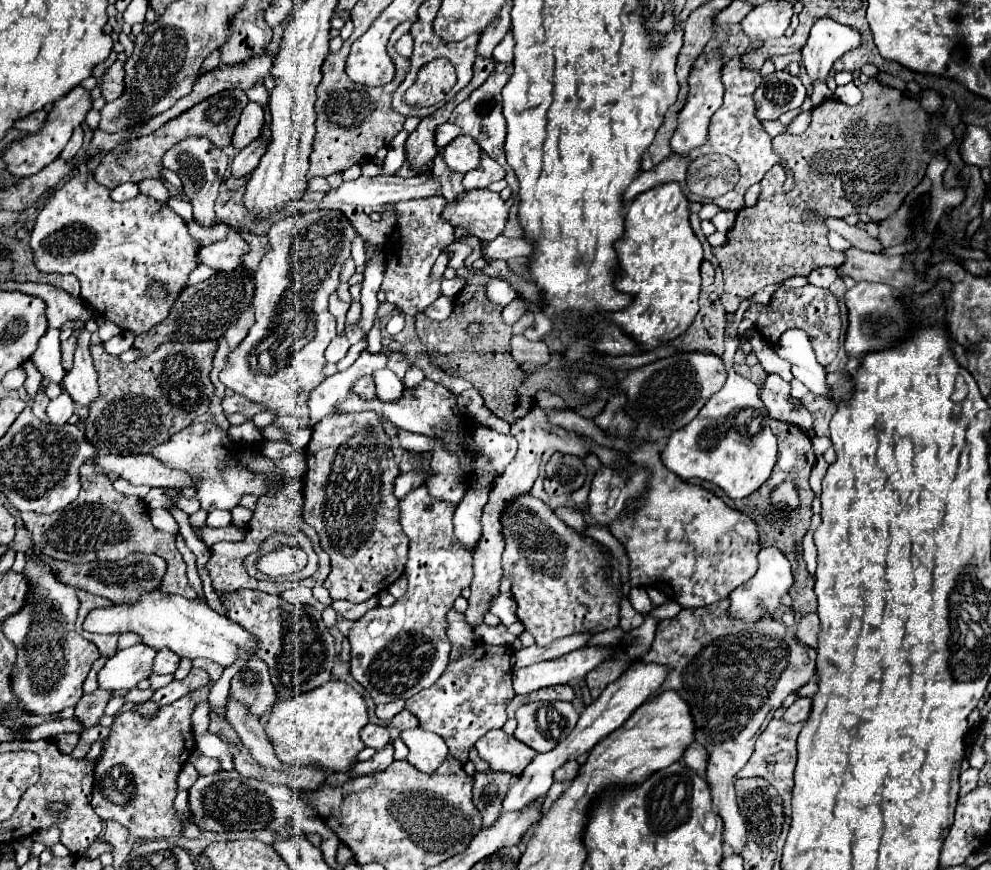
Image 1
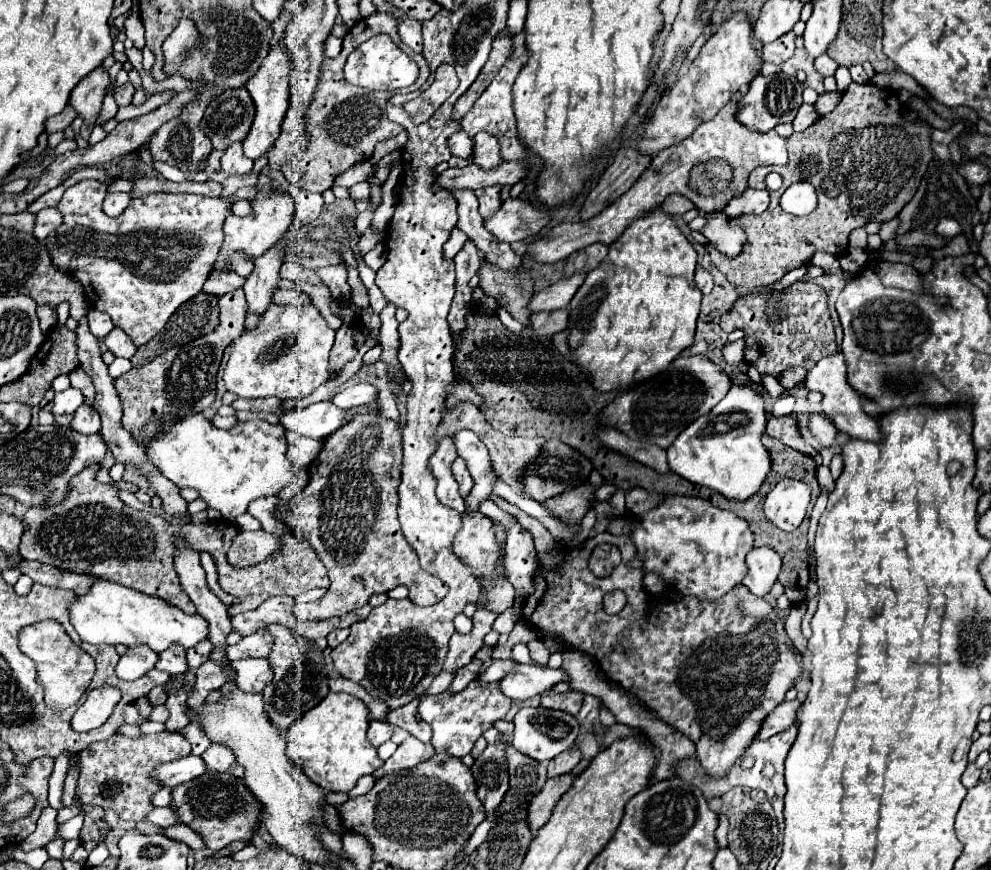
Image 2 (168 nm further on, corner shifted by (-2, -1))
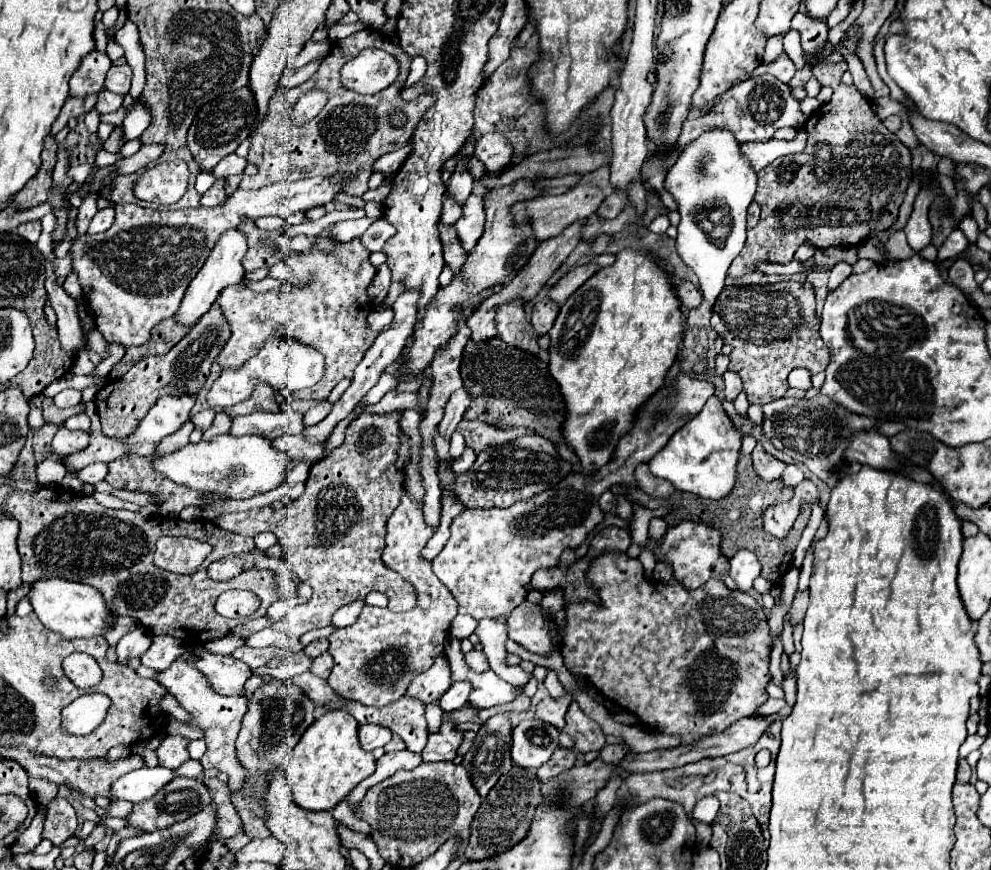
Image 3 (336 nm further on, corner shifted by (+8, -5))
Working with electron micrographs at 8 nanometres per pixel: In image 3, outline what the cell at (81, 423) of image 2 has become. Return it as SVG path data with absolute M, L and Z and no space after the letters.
M60 426L60 430L56 432L54 440L52 440L52 454L56 460L64 460L70 454L84 450L90 442L90 436L82 430L66 430L64 426Z

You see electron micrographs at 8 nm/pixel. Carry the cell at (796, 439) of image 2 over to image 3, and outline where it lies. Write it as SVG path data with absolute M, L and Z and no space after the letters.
M756 444L754 452L752 452L752 464L754 464L754 472L764 480L764 482L772 482L778 480L782 470L786 468L786 464L774 460L772 456L768 456L760 444Z

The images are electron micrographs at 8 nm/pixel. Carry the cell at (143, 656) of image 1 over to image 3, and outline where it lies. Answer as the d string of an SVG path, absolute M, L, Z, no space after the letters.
M136 628L128 634L124 634L116 646L118 662L126 664L128 658L134 658L134 656L140 658L148 650L150 642L152 642L152 634L146 628Z

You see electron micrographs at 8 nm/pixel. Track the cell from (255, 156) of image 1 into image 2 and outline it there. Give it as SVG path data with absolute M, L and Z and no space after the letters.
M276 44L270 48L270 54L262 62L256 76L246 84L246 88L254 100L254 106L256 106L256 116L254 116L252 128L250 128L248 136L244 138L244 156L250 160L258 160L260 156L264 156L272 148L276 138L280 136L280 126L282 126L282 120L290 106L288 74L290 74L290 60L288 60L282 44Z

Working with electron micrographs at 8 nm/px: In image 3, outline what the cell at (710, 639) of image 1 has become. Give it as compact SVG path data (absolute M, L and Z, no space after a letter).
M618 552L594 560L588 580L600 588L600 608L592 602L566 606L564 664L574 676L590 680L614 704L636 714L642 724L662 734L676 734L682 744L692 744L702 736L724 732L768 700L768 620L764 608L750 594L728 590L720 580L710 580L698 590L686 590L678 580L646 580L640 560Z

